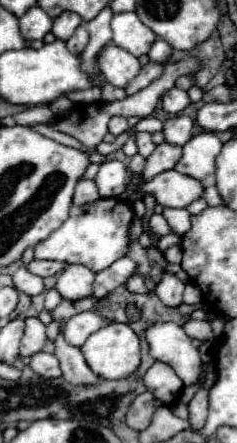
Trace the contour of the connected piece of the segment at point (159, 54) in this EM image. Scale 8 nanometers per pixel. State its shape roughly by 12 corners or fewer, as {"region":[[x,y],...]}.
{"region":[[159,38],[149,50],[149,60],[165,62],[171,46]]}

